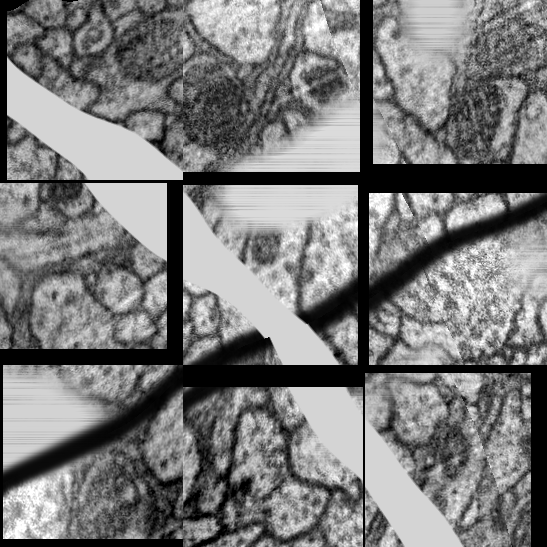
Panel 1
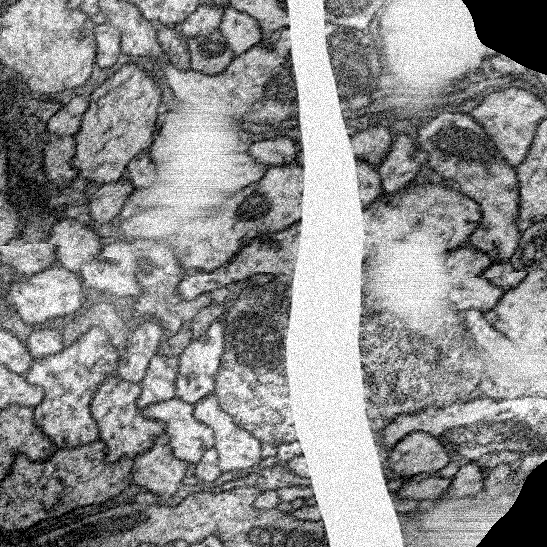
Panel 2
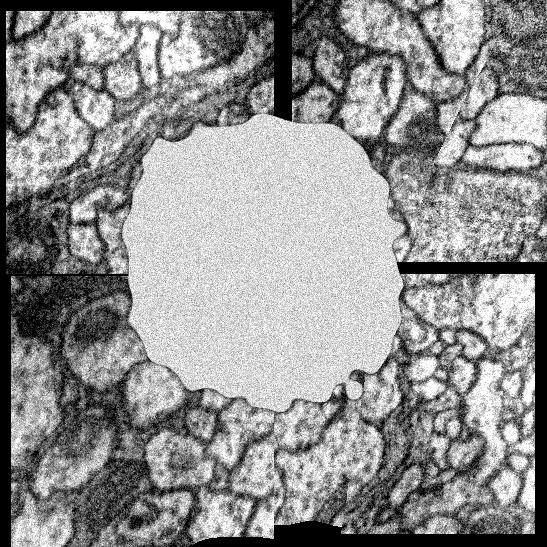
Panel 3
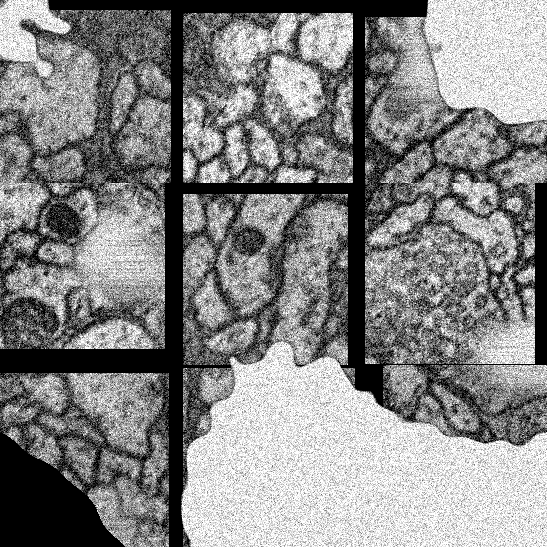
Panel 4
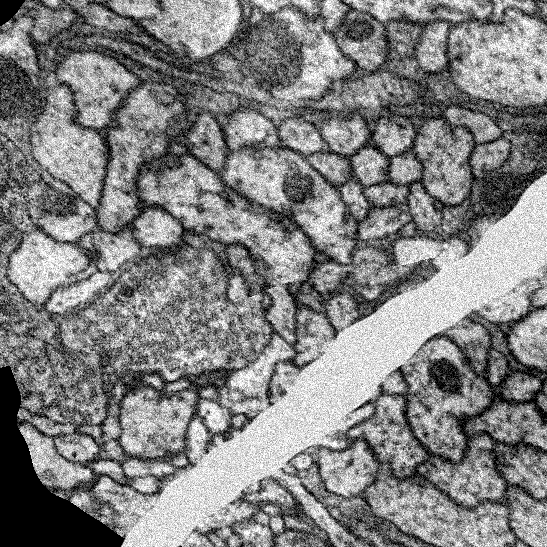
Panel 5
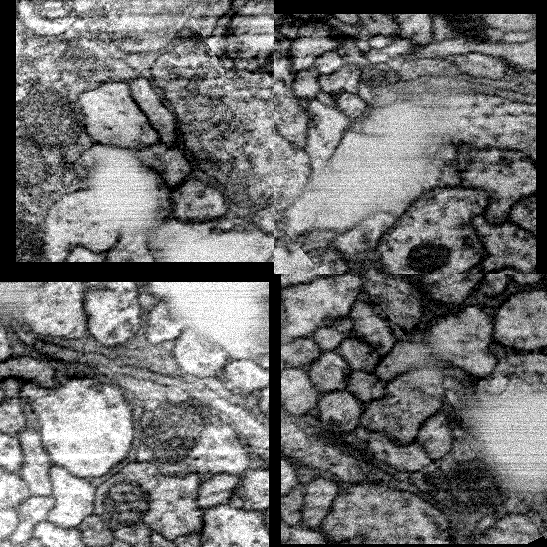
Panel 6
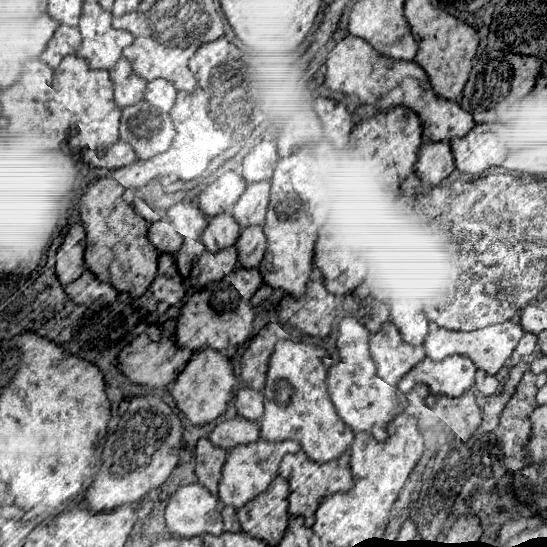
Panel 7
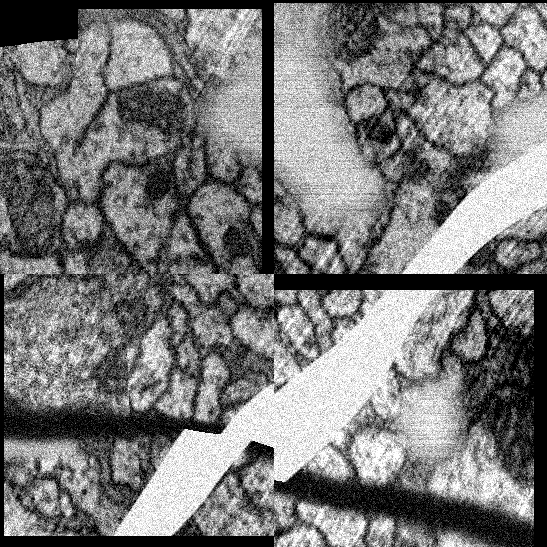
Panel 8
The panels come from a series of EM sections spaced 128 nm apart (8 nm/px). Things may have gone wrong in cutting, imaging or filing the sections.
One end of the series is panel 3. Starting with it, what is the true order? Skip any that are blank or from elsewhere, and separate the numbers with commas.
3, 6, 5, 4, 7, 1, 2, 8

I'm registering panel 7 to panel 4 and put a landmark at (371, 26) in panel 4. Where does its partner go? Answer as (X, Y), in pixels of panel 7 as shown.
(214, 428)

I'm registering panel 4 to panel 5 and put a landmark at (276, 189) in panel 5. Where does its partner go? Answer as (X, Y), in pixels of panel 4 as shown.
(257, 255)

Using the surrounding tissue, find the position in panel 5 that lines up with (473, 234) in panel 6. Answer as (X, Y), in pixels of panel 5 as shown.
(469, 413)

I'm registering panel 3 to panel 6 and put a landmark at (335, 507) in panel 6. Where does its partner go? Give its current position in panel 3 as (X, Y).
(75, 117)

